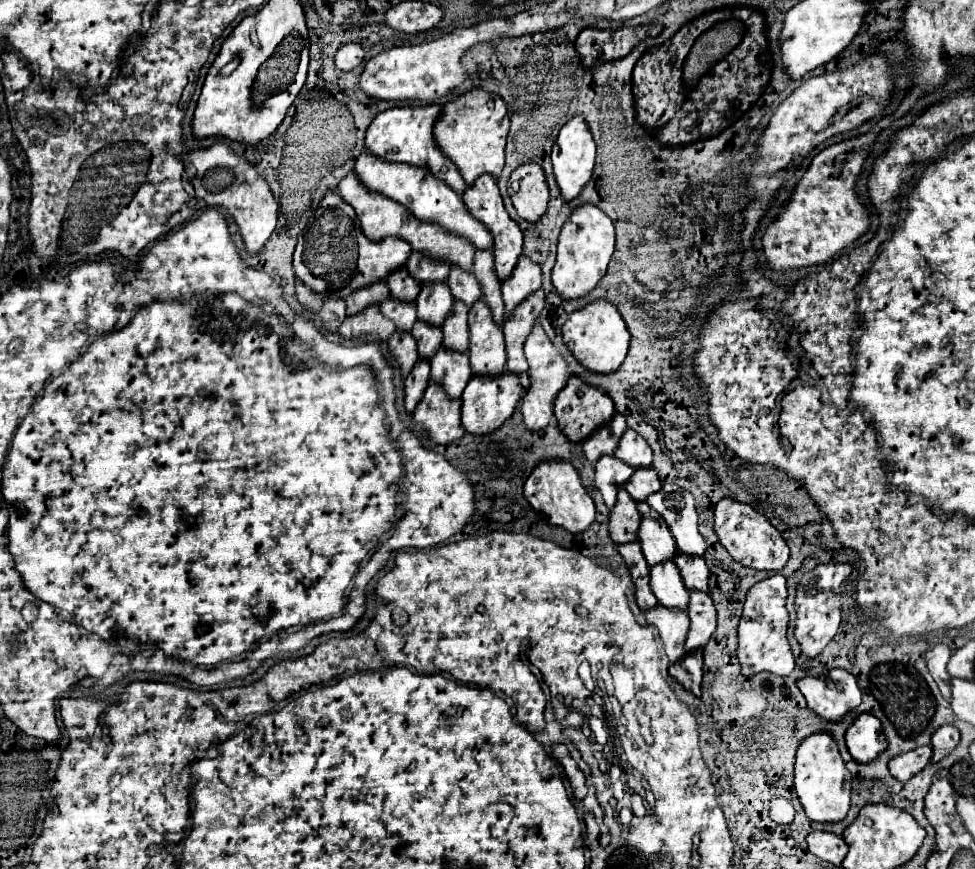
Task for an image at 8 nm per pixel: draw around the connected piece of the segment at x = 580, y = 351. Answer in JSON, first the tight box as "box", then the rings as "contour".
{"box":[563,299,631,373],"contour":[[[599,299],[569,315],[567,323],[563,323],[563,341],[587,369],[595,373],[611,373],[617,371],[623,363],[631,335],[617,307],[607,299]]]}

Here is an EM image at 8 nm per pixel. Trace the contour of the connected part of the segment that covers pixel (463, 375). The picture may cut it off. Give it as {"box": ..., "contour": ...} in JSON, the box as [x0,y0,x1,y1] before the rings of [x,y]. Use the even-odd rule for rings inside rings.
{"box":[431,345,471,399],"contour":[[[441,345],[439,351],[431,357],[431,379],[441,383],[449,397],[459,399],[471,379],[467,351],[463,355],[455,355],[455,351],[443,351]]]}

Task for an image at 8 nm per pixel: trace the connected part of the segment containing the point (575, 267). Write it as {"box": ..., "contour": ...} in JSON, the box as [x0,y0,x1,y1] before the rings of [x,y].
{"box":[553,203,615,299],"contour":[[[585,203],[577,207],[571,217],[565,221],[559,245],[557,245],[557,263],[553,267],[553,285],[563,299],[577,299],[587,295],[599,279],[605,275],[611,255],[615,251],[615,227],[611,217],[607,217],[597,205]]]}

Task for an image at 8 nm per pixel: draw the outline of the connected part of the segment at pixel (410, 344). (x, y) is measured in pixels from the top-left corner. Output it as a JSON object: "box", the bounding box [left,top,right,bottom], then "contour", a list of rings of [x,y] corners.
{"box":[389,331,419,377],"contour":[[[395,331],[395,335],[391,335],[391,339],[389,339],[389,347],[393,351],[393,357],[401,365],[401,375],[403,377],[409,375],[409,371],[413,369],[413,365],[419,359],[417,341],[413,339],[413,335],[407,331]]]}

